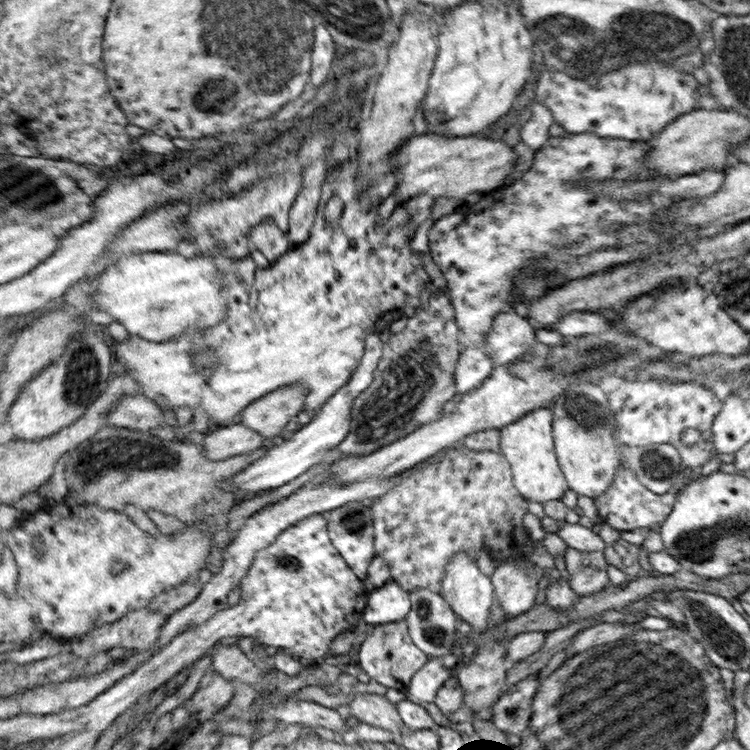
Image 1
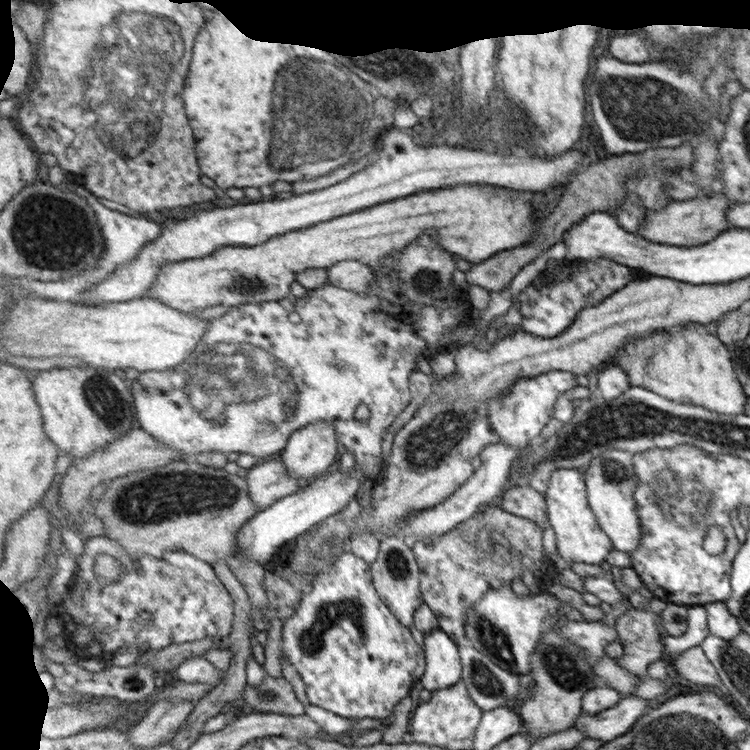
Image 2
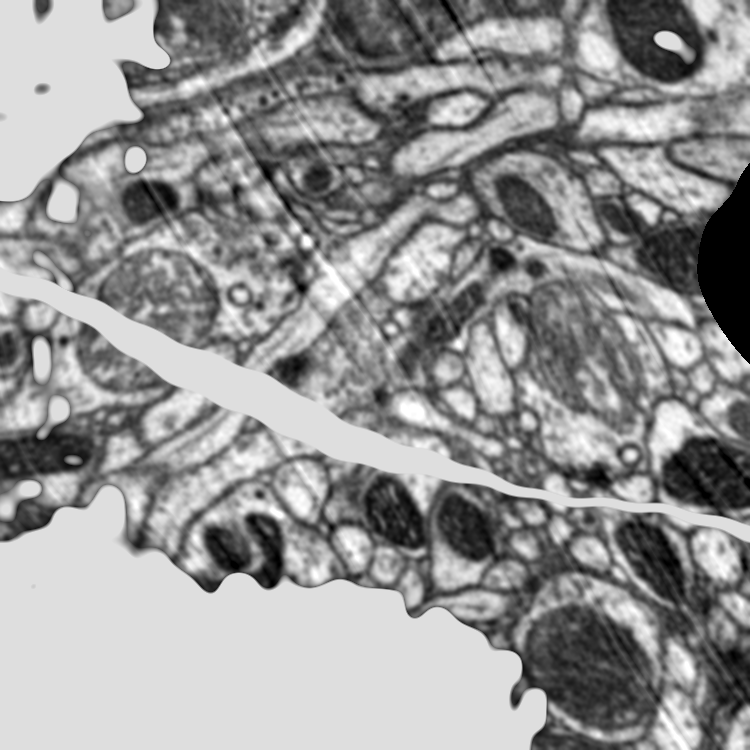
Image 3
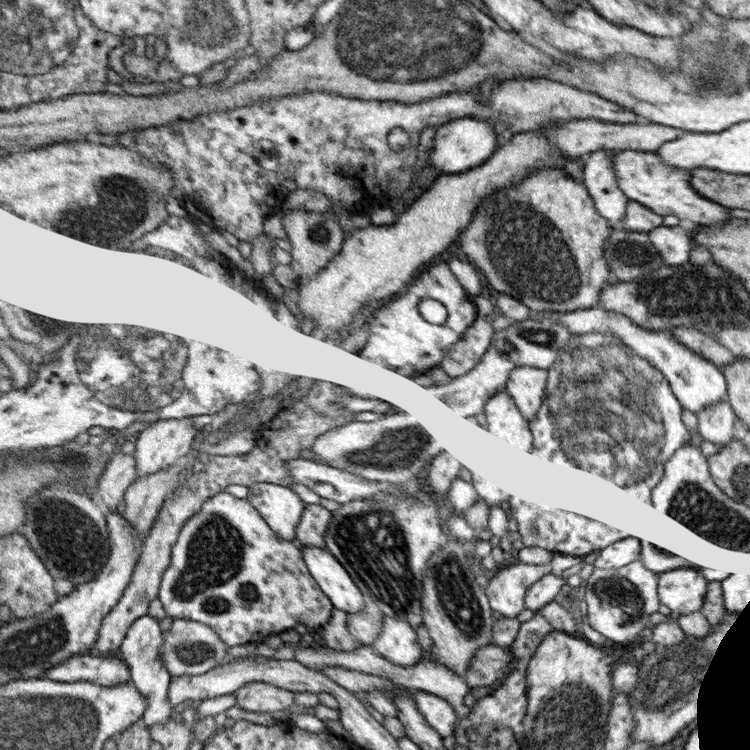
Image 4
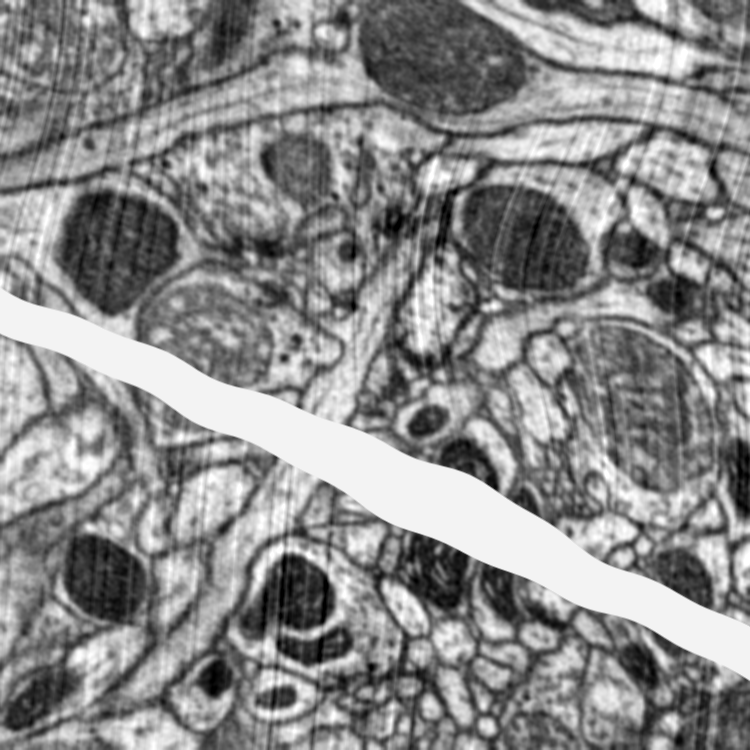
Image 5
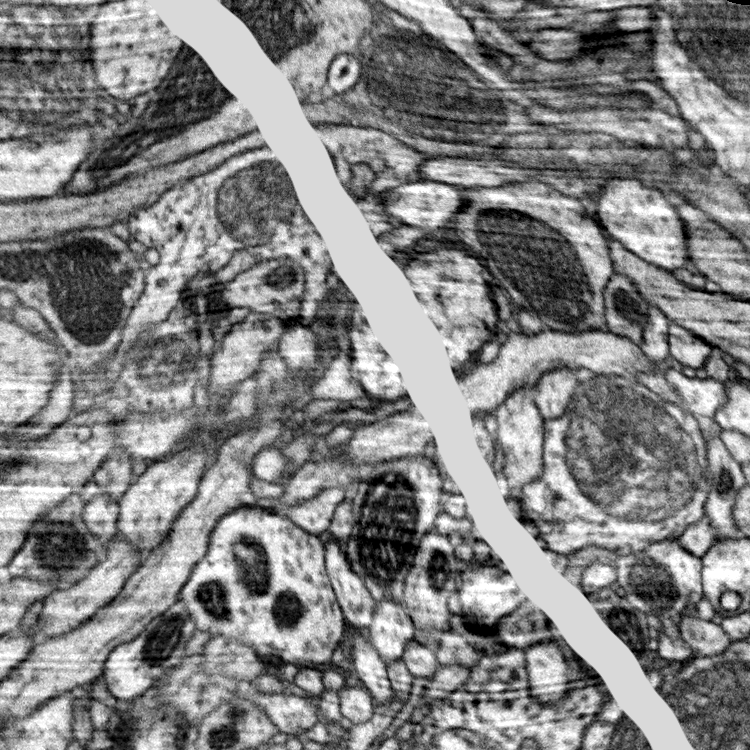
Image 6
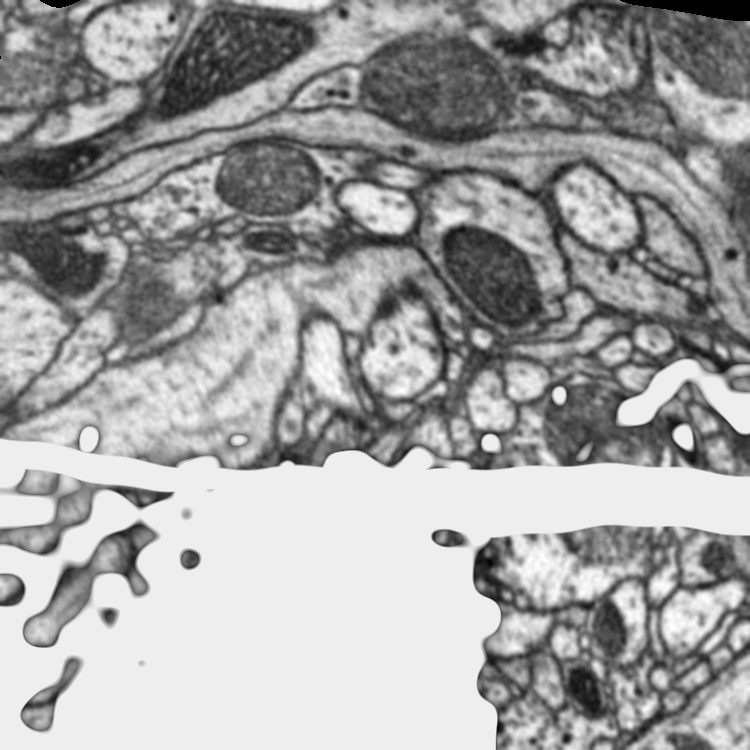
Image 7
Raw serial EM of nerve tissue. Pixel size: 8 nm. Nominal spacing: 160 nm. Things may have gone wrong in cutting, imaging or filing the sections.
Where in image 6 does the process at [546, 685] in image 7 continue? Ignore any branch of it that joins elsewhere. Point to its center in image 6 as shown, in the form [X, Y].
[547, 673]

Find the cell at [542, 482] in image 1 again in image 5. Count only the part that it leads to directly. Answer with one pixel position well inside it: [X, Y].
[541, 415]

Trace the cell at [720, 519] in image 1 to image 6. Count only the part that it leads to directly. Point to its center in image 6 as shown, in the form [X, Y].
[727, 477]

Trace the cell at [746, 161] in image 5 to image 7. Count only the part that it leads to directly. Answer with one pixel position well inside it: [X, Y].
[663, 236]

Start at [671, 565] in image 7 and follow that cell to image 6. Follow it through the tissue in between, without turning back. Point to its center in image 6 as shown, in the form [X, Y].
[697, 539]

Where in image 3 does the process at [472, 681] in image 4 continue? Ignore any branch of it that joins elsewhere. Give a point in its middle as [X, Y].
[507, 574]

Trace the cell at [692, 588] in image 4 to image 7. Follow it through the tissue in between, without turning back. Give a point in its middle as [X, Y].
[686, 618]

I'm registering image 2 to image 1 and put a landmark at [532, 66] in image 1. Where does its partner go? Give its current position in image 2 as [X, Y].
[583, 122]

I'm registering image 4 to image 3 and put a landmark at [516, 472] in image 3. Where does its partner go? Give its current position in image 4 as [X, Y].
[512, 567]

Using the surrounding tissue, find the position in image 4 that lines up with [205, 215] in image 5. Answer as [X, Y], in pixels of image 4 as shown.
[159, 193]

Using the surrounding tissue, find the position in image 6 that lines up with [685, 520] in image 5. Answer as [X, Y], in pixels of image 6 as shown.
[660, 548]

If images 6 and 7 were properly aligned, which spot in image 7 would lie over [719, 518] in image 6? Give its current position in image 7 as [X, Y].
[676, 570]

